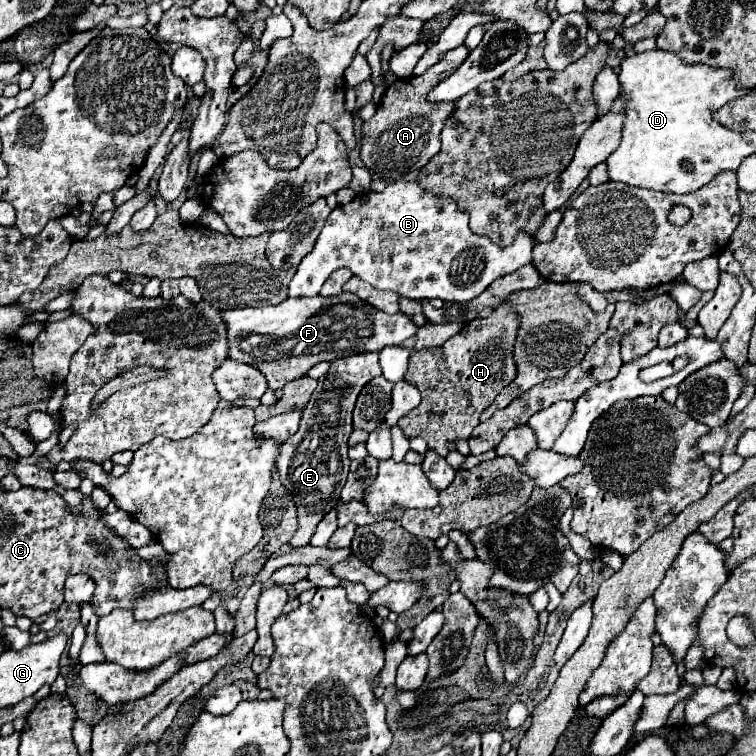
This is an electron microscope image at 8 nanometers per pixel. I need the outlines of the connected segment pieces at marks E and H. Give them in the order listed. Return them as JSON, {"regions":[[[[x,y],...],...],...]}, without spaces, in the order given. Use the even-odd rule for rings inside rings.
{"regions":[[[[378,352],[348,356],[344,360],[334,360],[326,376],[322,376],[320,388],[312,394],[312,400],[306,404],[300,420],[300,428],[292,434],[280,450],[276,468],[280,470],[280,480],[294,494],[298,506],[298,532],[292,536],[289,544],[306,546],[316,524],[336,506],[340,498],[340,488],[348,476],[348,436],[352,432],[352,410],[356,396],[366,382],[374,376],[380,376]]],[[[502,302],[496,314],[468,322],[442,346],[412,354],[404,380],[420,390],[422,402],[398,420],[406,438],[422,436],[440,456],[448,454],[448,442],[468,440],[472,430],[480,424],[480,412],[516,378],[514,344],[518,328],[520,316],[508,302]]]]}

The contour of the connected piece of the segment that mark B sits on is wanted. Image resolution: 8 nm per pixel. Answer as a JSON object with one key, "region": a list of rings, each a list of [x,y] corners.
{"region":[[[396,180],[388,184],[384,192],[366,192],[360,196],[360,200],[356,196],[350,204],[336,206],[330,212],[314,250],[302,258],[290,282],[288,296],[316,296],[332,272],[338,268],[348,268],[354,276],[362,278],[374,288],[392,290],[412,300],[442,298],[444,302],[468,302],[480,296],[496,278],[514,274],[522,266],[532,264],[532,246],[534,240],[526,232],[520,232],[510,246],[502,248],[492,244],[488,238],[478,236],[468,228],[468,214],[460,212],[454,202],[430,196],[416,182]]]}

